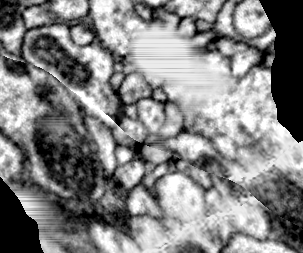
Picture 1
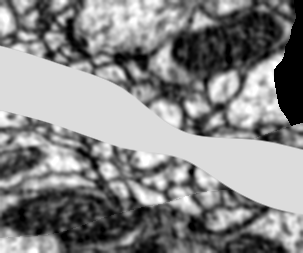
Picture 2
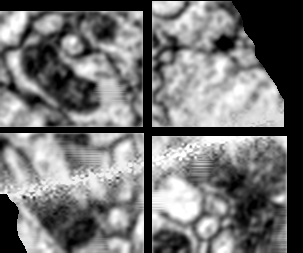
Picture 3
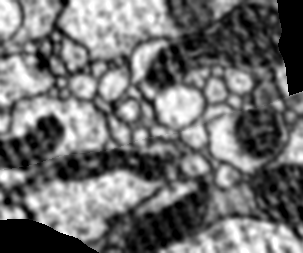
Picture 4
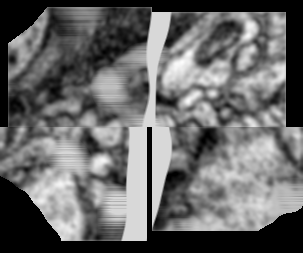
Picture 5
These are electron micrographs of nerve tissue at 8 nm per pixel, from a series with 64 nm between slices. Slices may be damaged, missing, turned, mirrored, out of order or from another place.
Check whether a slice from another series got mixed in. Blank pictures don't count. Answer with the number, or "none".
none

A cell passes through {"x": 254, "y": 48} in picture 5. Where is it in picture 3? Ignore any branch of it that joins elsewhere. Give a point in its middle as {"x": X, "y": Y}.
{"x": 74, "y": 45}

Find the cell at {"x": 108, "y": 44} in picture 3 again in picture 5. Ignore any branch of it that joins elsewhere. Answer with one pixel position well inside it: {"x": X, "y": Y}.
{"x": 262, "y": 84}

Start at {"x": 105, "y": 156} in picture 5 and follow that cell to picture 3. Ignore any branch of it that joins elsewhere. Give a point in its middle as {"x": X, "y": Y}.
{"x": 208, "y": 226}

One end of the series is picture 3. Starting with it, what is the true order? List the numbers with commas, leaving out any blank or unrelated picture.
3, 4, 1, 2, 5

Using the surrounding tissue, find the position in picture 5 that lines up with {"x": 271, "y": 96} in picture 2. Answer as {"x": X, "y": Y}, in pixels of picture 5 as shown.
{"x": 48, "y": 211}

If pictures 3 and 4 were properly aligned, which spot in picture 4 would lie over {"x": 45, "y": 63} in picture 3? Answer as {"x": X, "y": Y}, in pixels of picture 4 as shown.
{"x": 2, "y": 157}

